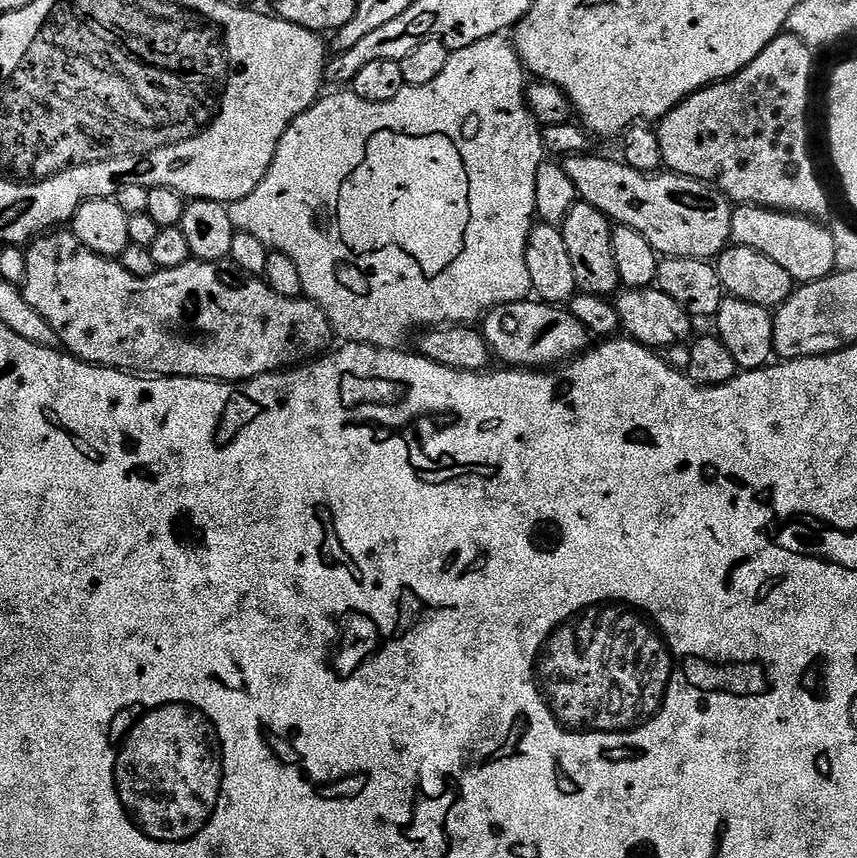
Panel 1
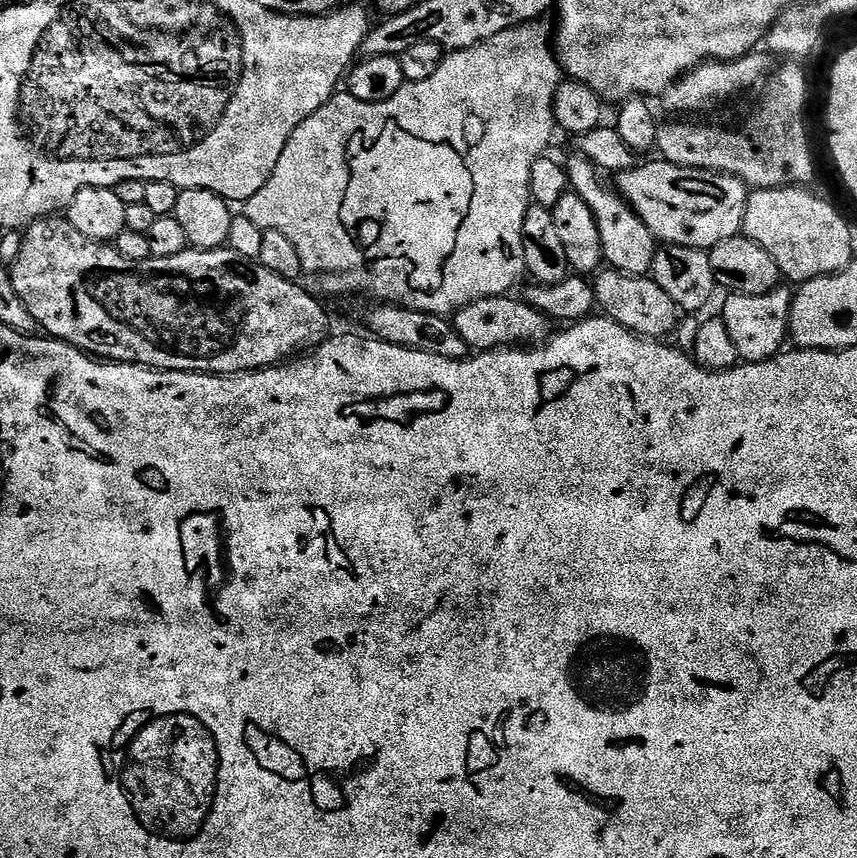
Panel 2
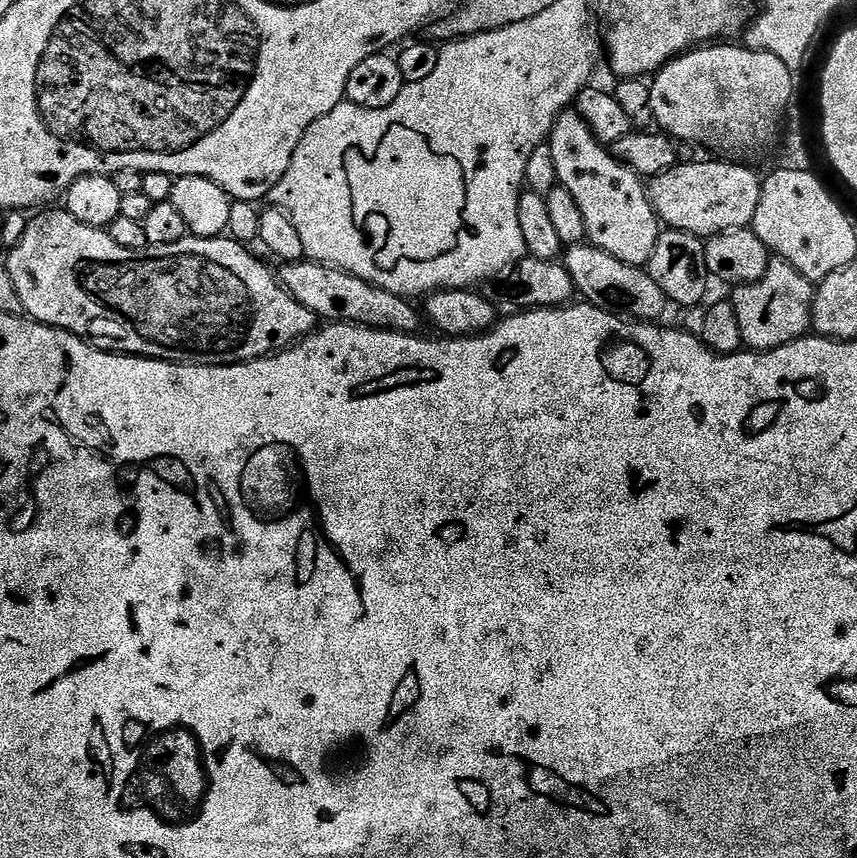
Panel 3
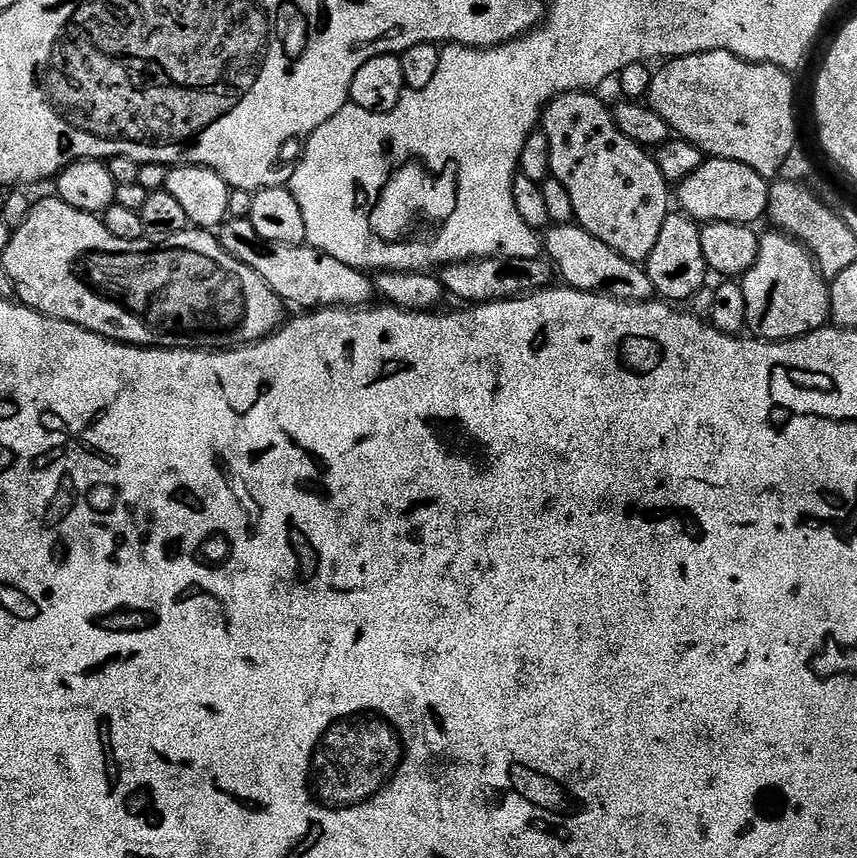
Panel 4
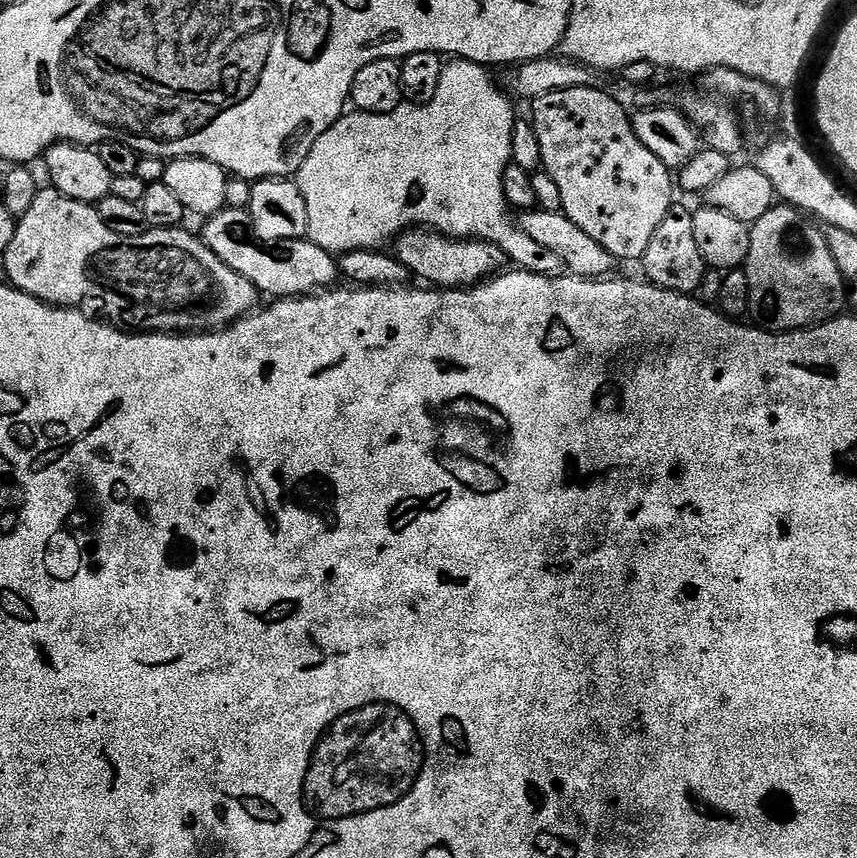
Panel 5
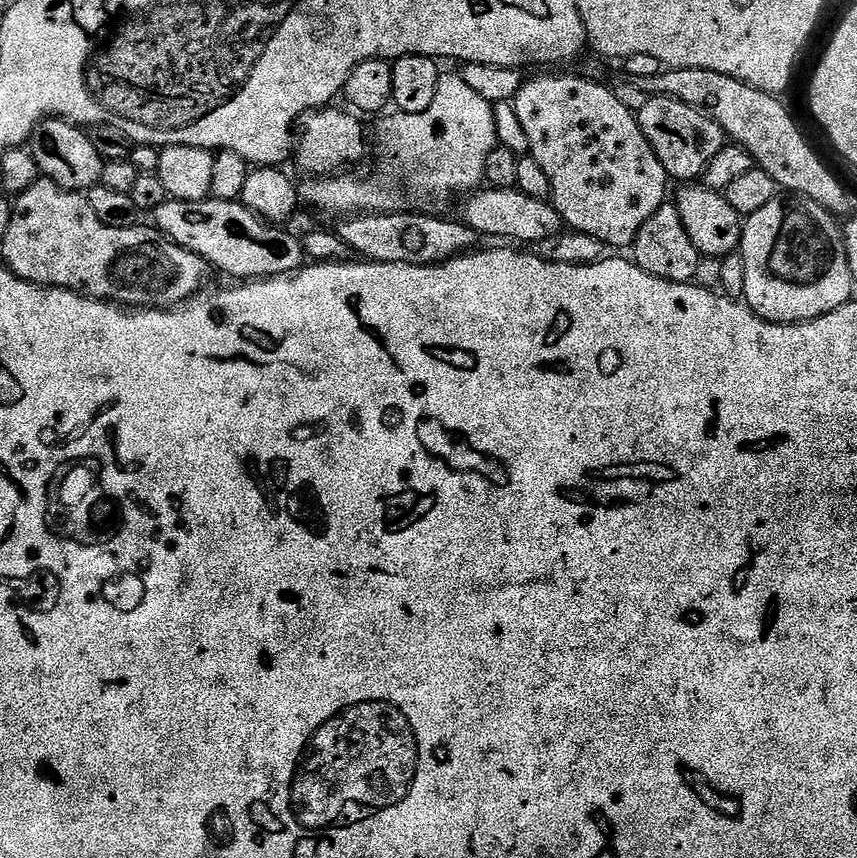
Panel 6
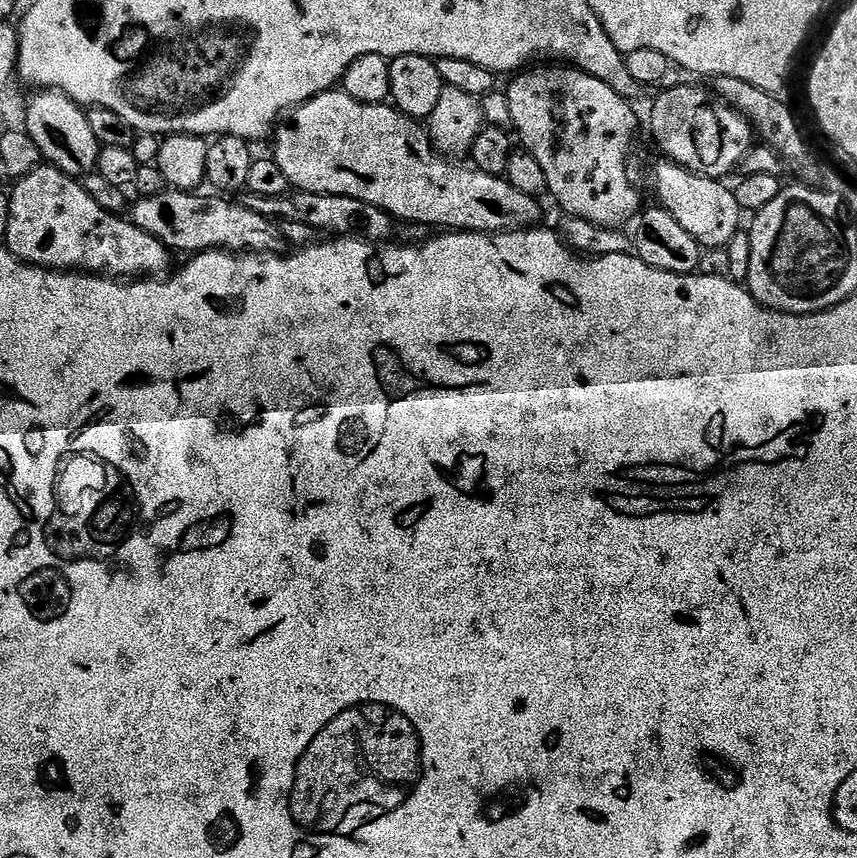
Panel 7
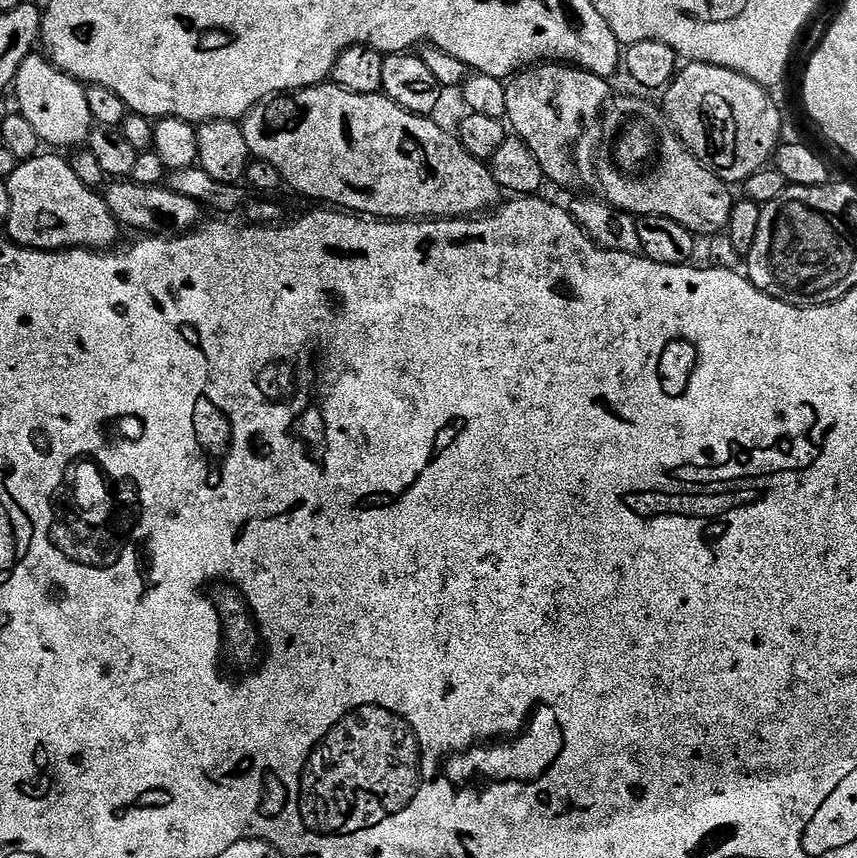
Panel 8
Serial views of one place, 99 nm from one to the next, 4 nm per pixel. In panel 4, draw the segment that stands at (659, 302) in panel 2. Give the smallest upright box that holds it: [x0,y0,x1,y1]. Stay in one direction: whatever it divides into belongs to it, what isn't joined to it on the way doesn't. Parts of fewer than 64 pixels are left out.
[542,222,654,304]

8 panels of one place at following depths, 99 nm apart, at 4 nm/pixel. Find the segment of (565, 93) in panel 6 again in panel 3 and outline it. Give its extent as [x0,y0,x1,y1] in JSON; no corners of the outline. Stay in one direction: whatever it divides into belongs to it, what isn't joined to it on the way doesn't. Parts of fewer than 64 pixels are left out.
[546,110,662,267]

